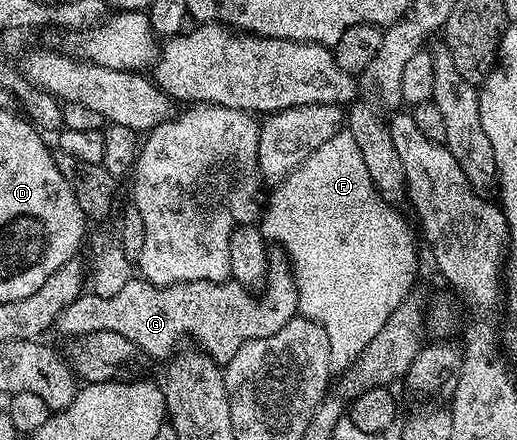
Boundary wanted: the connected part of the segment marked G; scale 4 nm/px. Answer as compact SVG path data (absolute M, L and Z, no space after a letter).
M275 260L268 263L268 274L265 276L265 281L263 283L263 290L265 290L265 295L261 298L261 303L253 302L253 298L248 294L246 287L242 285L240 281L229 280L224 284L220 282L177 282L174 286L154 286L153 283L145 281L144 278L140 276L133 276L130 281L124 285L120 292L116 293L115 296L99 296L94 292L82 293L80 298L76 298L64 312L61 313L57 318L56 329L58 331L62 330L65 334L77 334L73 336L84 336L86 334L93 334L98 330L99 332L119 332L119 336L127 336L127 340L131 340L133 344L141 351L141 349L155 357L155 358L165 358L168 359L173 353L173 348L176 346L180 338L185 338L190 334L195 341L200 342L198 344L202 351L208 354L210 357L214 358L215 361L221 366L227 366L230 361L233 362L241 348L248 345L250 342L260 343L262 340L269 340L273 334L279 332L287 323L292 320L292 318L298 317L299 307L297 305L297 280L293 276L293 272L288 261L282 260L282 262L275 262Z

